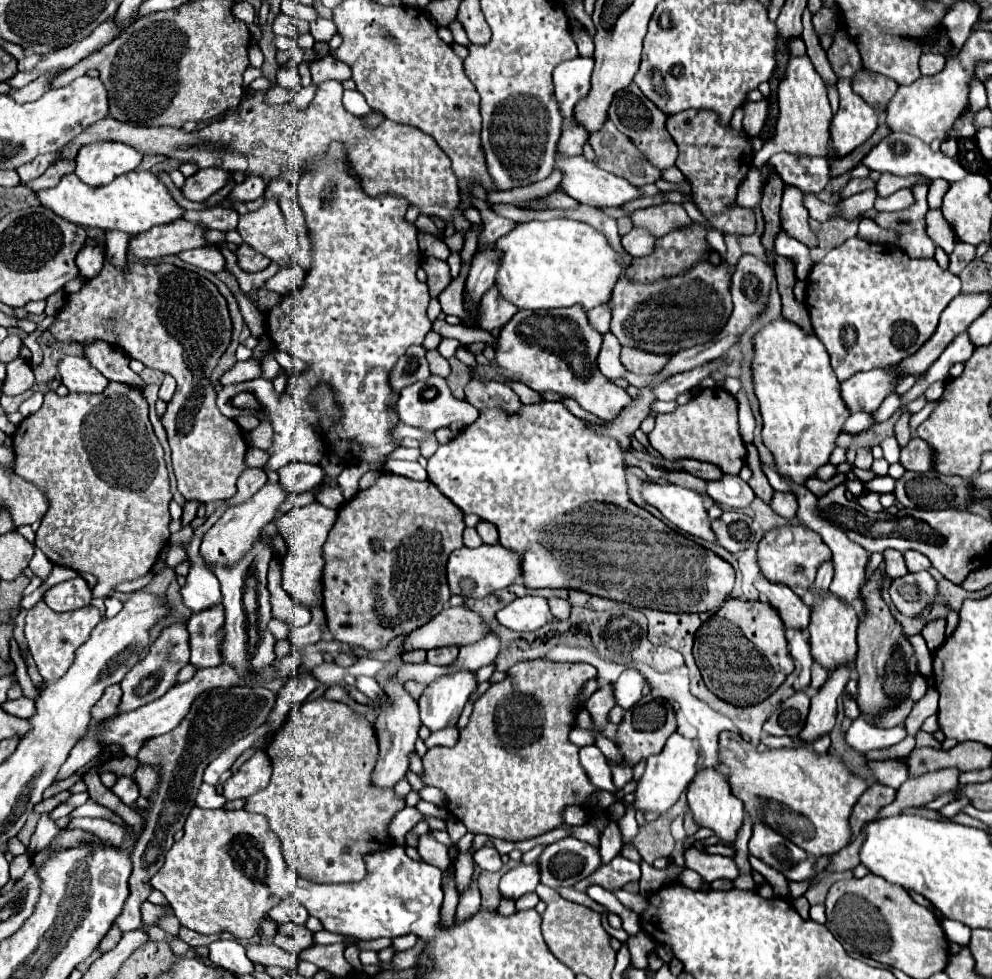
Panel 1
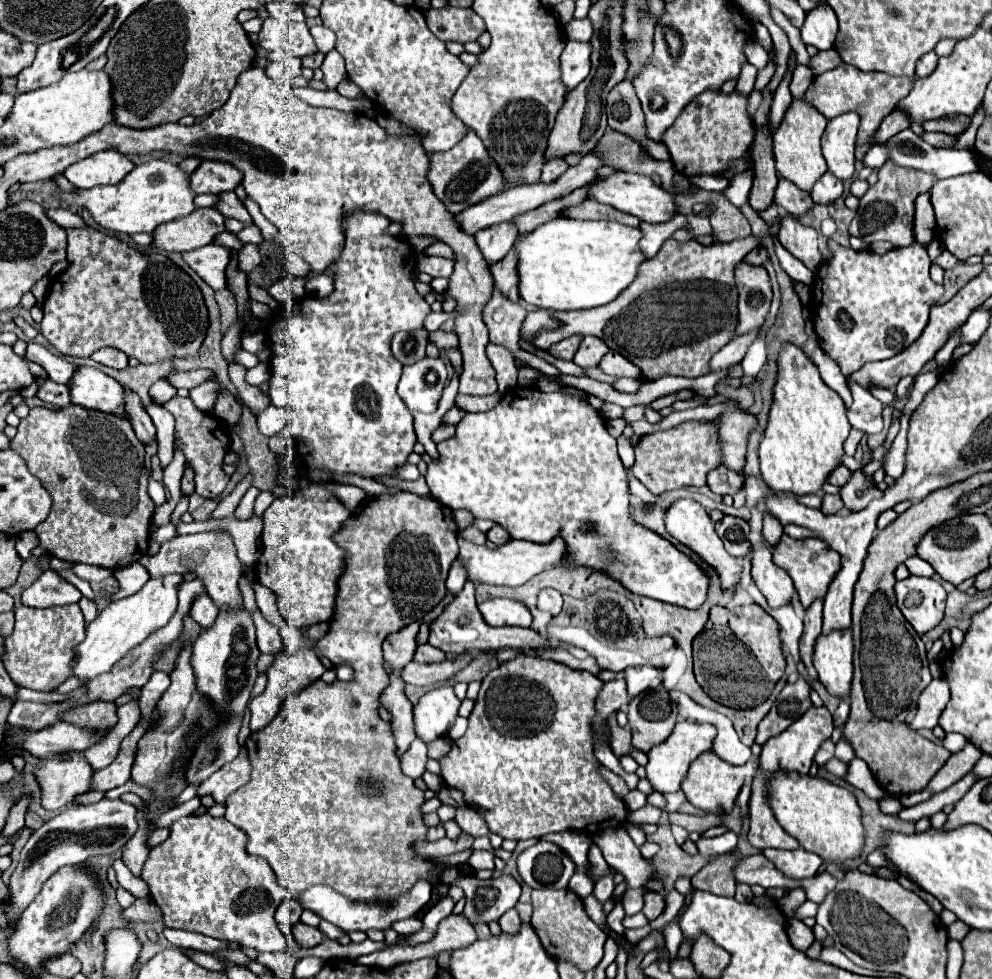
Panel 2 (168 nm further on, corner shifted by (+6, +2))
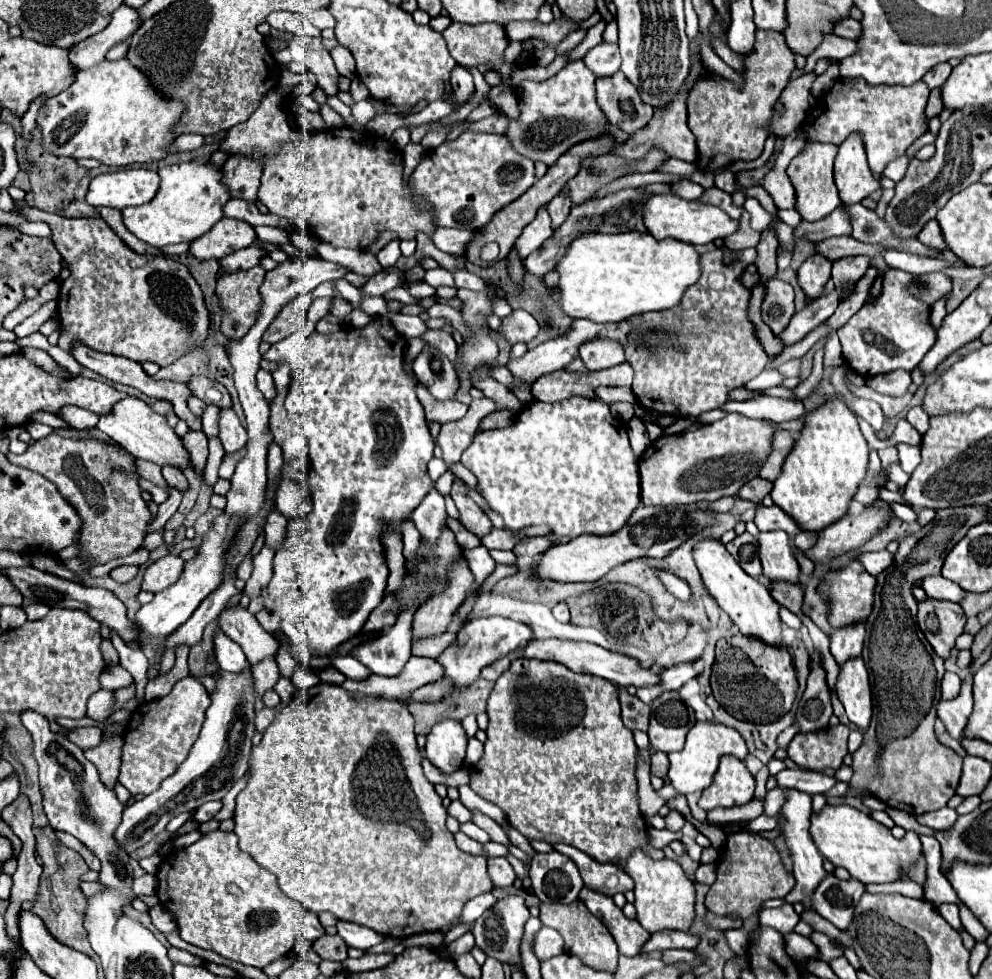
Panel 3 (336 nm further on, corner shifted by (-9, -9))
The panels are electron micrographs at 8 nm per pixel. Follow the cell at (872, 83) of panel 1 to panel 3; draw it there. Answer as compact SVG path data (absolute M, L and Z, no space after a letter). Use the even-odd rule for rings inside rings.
M838 79L834 87L816 103L810 117L804 121L806 143L842 145L850 133L860 133L866 149L868 165L874 175L882 175L884 167L906 153L906 149L928 131L924 107L930 89L924 81L914 85L868 85L864 79Z

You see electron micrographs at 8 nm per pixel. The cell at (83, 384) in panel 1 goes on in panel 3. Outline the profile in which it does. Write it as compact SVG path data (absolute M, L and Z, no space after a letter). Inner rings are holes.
M126 397L122 401L118 401L112 409L112 415L102 415L98 421L98 429L102 433L106 433L114 443L118 443L120 447L124 447L132 457L136 459L146 459L152 461L160 467L176 467L180 471L184 469L194 469L192 461L188 459L188 451L182 445L182 439L174 433L174 429L166 423L166 419L158 413L154 413L150 409L150 405L146 405L140 399L134 397Z

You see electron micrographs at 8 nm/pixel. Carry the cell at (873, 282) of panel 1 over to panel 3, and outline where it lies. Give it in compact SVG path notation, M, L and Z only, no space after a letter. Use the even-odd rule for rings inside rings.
M890 269L884 277L884 289L876 303L866 303L838 331L844 361L850 369L866 379L878 373L896 369L912 371L936 341L936 331L930 323L930 305L922 303L908 291L912 275L900 269Z

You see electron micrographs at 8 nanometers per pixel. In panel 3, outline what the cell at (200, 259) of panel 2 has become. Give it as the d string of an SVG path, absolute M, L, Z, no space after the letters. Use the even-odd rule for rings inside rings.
M252 243L250 247L246 249L240 249L240 251L234 251L232 255L220 259L220 265L224 267L226 273L232 273L232 271L240 271L240 269L252 269L260 263L262 257L266 257L268 251L262 249L258 243Z

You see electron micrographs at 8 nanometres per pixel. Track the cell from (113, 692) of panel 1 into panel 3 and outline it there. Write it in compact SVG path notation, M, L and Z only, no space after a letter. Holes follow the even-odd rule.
M122 735L102 739L102 743L96 749L84 751L86 759L94 763L94 767L100 773L100 781L108 787L114 789L118 781L118 767L120 767L120 751L122 751Z

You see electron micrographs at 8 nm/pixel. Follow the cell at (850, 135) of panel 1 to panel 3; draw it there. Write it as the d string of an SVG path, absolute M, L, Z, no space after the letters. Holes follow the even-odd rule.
M852 133L838 147L834 161L834 183L844 205L860 203L878 189L878 181L868 167L864 145L858 133Z

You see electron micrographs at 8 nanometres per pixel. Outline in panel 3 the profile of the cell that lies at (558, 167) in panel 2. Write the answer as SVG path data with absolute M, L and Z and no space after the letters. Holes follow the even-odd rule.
M556 195L546 207L548 207L548 213L552 217L552 229L556 229L568 217L568 211L572 207L572 201L568 197L564 197L564 195Z

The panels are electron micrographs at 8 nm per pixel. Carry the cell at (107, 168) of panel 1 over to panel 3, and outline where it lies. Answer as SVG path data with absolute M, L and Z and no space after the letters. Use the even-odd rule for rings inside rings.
M120 169L92 179L88 189L88 203L96 207L126 209L144 205L154 199L160 187L160 177L150 169Z

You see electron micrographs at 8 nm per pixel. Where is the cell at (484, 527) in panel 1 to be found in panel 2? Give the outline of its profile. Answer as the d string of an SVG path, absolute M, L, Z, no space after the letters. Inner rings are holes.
M493 526L489 532L487 532L487 540L493 542L493 544L505 544L509 540L509 534L501 528L501 526Z

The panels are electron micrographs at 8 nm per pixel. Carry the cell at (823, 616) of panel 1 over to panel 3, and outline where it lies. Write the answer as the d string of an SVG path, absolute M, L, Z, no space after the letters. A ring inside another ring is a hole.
M850 659L842 665L836 695L842 701L848 719L860 731L866 731L872 719L872 687L863 659Z

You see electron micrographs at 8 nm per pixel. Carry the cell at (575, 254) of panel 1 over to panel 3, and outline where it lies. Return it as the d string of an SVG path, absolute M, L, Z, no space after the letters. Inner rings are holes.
M590 233L578 237L570 245L568 253L556 263L556 269L560 273L558 289L562 295L562 309L566 315L574 319L590 319L596 323L618 323L648 311L666 311L676 307L684 291L700 279L700 253L694 249L694 245L688 245L678 239L658 241L650 233Z

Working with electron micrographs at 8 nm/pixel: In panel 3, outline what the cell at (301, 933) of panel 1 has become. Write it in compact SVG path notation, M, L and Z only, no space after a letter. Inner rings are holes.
M322 935L318 941L314 941L314 951L322 957L322 959L330 959L330 961L344 961L348 957L348 945L344 943L344 939L340 939L338 935Z

